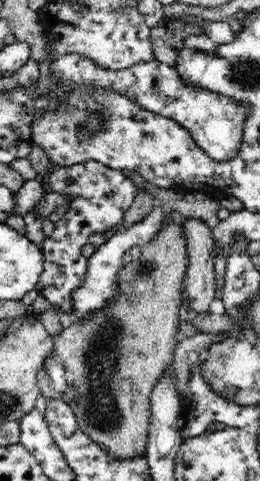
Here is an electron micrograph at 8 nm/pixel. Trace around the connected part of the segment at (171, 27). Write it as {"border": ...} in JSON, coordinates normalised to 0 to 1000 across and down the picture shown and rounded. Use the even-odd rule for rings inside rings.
{"border":[[[631,37],[608,54],[577,58],[577,85],[588,94],[596,123],[665,137],[692,104],[715,100],[704,91],[708,79],[723,73],[769,71],[788,71],[781,60],[746,50]]]}

